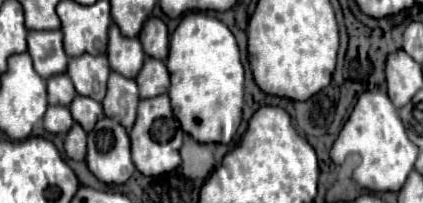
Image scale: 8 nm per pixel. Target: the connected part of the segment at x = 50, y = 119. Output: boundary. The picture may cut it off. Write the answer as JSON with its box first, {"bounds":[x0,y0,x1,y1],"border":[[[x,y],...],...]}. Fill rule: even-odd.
{"bounds":[43,107,73,133],"border":[[[47,107],[47,115],[43,117],[43,125],[49,133],[67,133],[73,127],[73,117],[69,107]]]}

